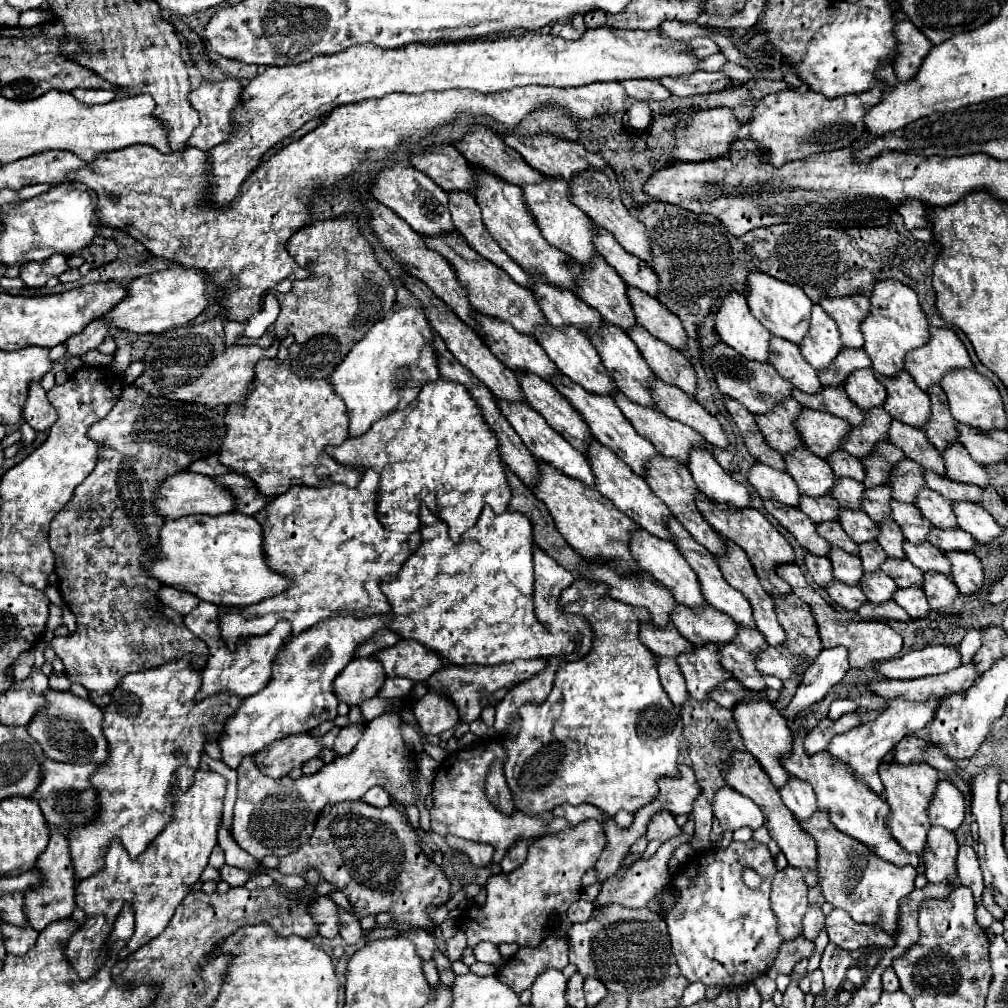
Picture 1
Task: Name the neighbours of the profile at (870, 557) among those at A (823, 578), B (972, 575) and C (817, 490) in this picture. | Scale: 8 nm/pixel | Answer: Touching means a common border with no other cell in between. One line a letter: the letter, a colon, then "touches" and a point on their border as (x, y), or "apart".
A: apart
B: apart
C: apart

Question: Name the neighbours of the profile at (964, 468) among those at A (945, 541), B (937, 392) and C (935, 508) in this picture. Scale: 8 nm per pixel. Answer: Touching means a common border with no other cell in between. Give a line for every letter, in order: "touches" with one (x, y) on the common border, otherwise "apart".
A: apart
B: touches (950, 446)
C: apart

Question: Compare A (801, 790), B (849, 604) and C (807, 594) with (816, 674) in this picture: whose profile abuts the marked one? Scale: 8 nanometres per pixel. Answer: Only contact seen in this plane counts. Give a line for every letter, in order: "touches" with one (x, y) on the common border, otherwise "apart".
A: apart
B: apart
C: touches (845, 648)

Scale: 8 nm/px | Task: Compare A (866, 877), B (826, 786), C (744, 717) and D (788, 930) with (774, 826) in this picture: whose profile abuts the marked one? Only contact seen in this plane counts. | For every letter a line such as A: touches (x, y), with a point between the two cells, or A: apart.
A: touches (816, 851)
B: apart
C: touches (763, 769)
D: touches (801, 872)

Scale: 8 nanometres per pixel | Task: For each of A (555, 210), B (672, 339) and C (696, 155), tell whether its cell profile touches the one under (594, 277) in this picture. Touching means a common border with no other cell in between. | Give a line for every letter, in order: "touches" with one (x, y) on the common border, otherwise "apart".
A: touches (591, 261)
B: touches (631, 306)
C: apart

